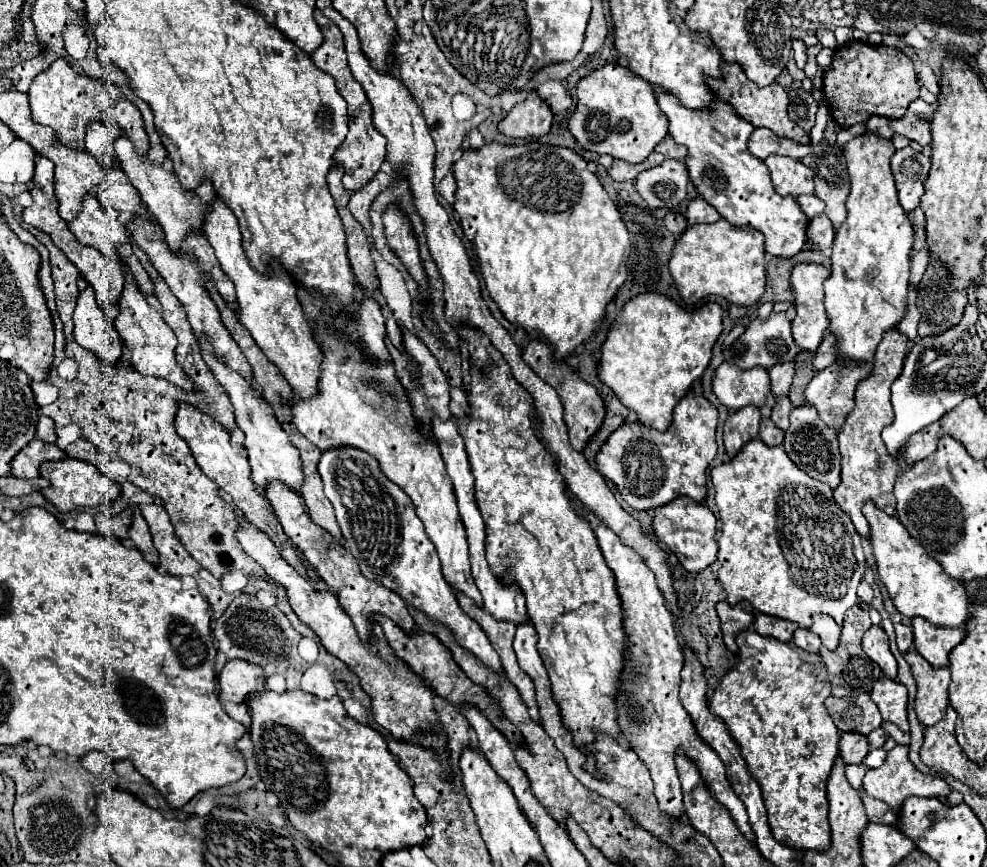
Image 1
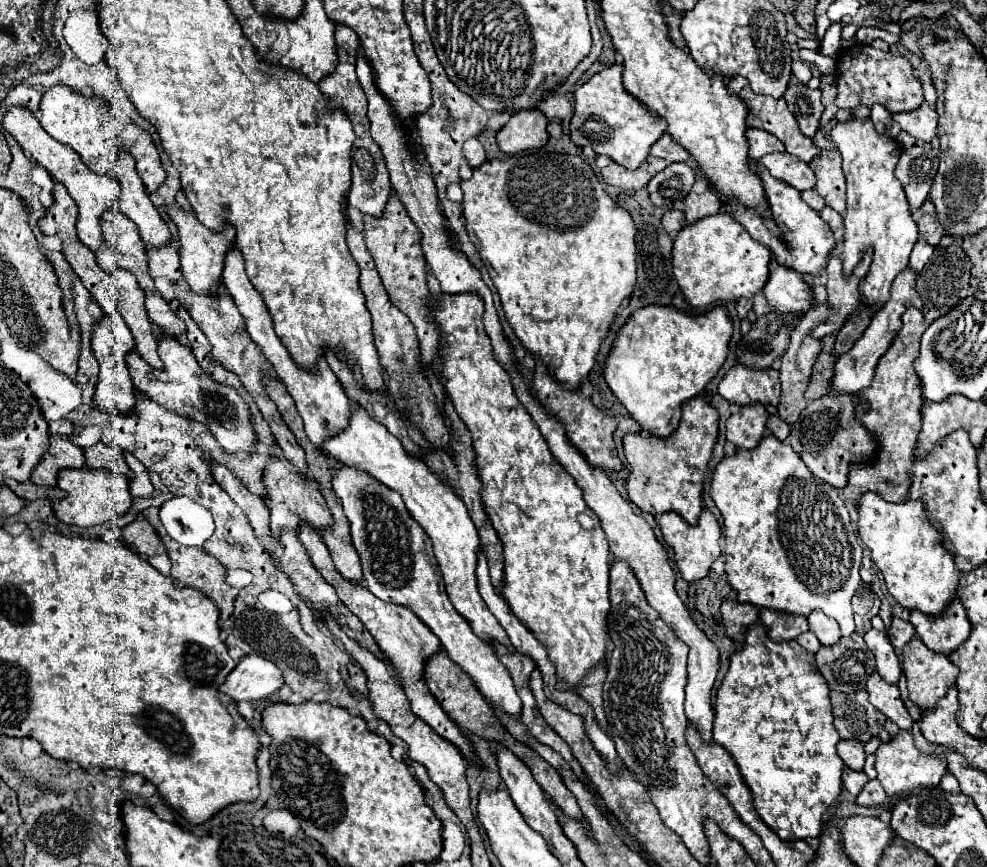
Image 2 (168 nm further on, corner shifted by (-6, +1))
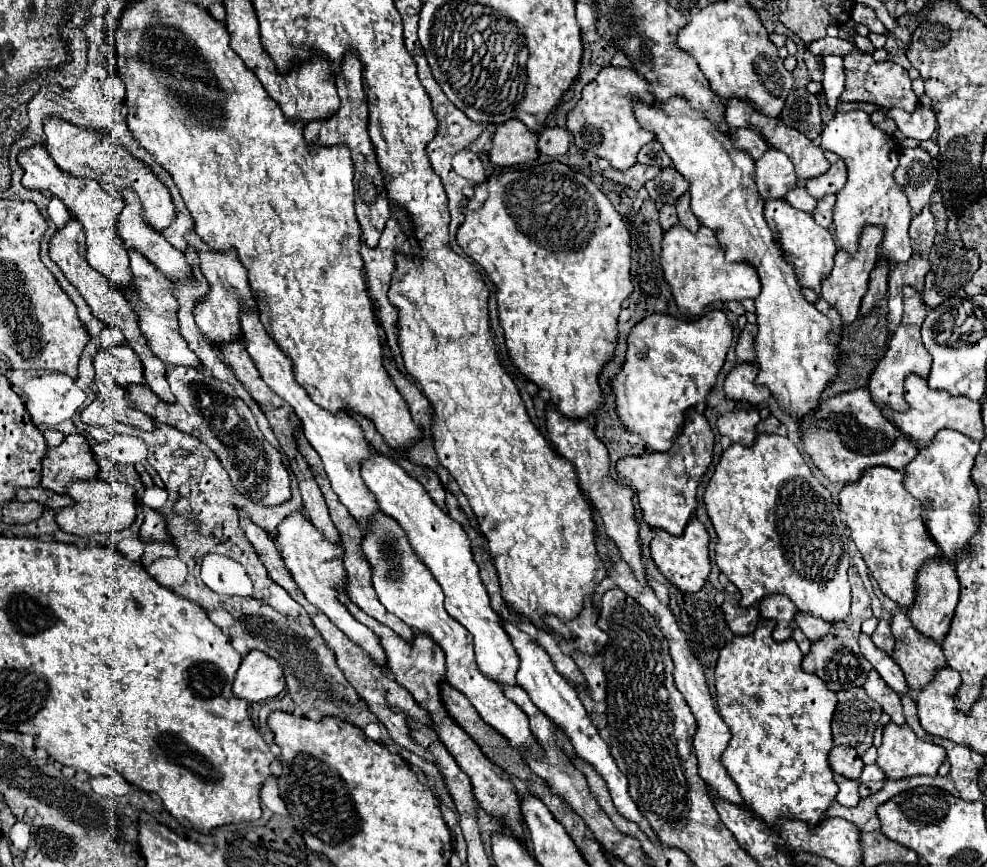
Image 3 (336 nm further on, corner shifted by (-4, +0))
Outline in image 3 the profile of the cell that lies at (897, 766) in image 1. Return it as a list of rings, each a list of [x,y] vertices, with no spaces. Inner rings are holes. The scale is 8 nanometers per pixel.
[[[887,724],[883,730],[883,742],[877,748],[879,758],[877,766],[885,772],[885,780],[901,780],[901,778],[911,778],[911,776],[937,776],[939,766],[945,760],[945,750],[943,746],[925,742],[913,734],[909,726],[897,726],[897,724]]]

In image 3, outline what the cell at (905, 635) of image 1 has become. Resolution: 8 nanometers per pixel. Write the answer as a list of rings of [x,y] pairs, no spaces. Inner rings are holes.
[[[881,618],[877,630],[871,634],[871,638],[873,638],[873,642],[875,642],[877,648],[883,648],[887,654],[893,652],[893,648],[895,648],[895,638],[893,638],[893,634],[891,634],[891,622],[889,622],[889,620],[883,620],[883,618]]]

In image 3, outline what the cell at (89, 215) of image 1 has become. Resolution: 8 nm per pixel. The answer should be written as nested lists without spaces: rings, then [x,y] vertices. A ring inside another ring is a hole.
[[[129,248],[129,260],[131,260],[131,274],[133,274],[133,284],[129,284],[123,292],[123,296],[133,304],[133,308],[137,308],[139,312],[139,326],[143,336],[147,338],[149,348],[157,354],[159,360],[163,360],[169,366],[175,364],[183,364],[183,366],[193,366],[193,368],[201,368],[197,356],[189,350],[187,342],[183,340],[183,336],[179,334],[179,324],[177,324],[177,300],[173,298],[173,284],[169,284],[169,280],[155,270],[155,266],[145,260],[145,256],[141,256],[141,252]]]

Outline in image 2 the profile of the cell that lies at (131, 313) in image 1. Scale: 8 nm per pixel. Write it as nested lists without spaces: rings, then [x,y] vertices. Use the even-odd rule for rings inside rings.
[[[165,335],[163,339],[159,337],[157,341],[159,357],[165,365],[165,371],[153,371],[137,353],[127,355],[127,369],[135,389],[153,399],[155,403],[159,403],[163,409],[203,423],[211,431],[211,435],[219,441],[225,453],[239,455],[239,451],[243,451],[245,455],[251,455],[255,451],[257,435],[251,423],[249,403],[233,387],[213,381],[193,359],[191,351],[183,347],[179,341],[175,341],[173,337],[169,339],[169,335]]]

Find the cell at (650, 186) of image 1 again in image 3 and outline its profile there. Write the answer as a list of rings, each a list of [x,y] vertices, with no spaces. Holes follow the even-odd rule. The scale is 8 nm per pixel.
[[[669,166],[669,168],[661,170],[659,176],[649,180],[649,184],[645,184],[645,188],[655,202],[673,204],[681,194],[685,194],[689,190],[689,182],[675,168]]]

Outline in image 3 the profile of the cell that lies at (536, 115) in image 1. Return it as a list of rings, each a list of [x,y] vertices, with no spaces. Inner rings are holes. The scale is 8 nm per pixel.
[[[507,120],[497,126],[489,152],[493,166],[513,166],[531,162],[539,156],[539,134],[533,134],[521,120]]]

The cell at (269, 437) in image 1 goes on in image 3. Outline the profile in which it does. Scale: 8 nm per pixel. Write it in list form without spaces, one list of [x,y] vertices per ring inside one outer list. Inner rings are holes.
[[[295,510],[291,512],[279,526],[277,526],[277,536],[275,542],[281,550],[281,558],[285,562],[285,568],[291,572],[293,580],[297,582],[297,586],[303,590],[305,598],[317,606],[319,610],[323,610],[329,620],[341,630],[345,632],[353,642],[357,642],[377,664],[385,666],[385,652],[377,640],[377,636],[365,628],[361,622],[357,622],[349,610],[345,610],[345,606],[339,602],[337,592],[343,590],[341,584],[345,580],[345,568],[343,568],[343,546],[339,544],[329,544],[329,540],[323,536],[321,530],[313,528],[311,520],[301,512]]]

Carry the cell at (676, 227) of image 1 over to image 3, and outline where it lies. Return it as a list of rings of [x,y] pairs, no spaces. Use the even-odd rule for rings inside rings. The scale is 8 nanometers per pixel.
[[[663,206],[659,210],[659,224],[663,230],[669,230],[677,224],[677,214],[675,214],[675,208],[673,206]]]

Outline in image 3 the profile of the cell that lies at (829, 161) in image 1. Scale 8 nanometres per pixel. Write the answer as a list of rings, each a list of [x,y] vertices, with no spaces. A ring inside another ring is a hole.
[[[827,152],[825,156],[827,156],[827,160],[831,162],[831,168],[829,168],[825,174],[821,174],[821,176],[817,176],[817,178],[813,178],[813,180],[807,180],[807,184],[805,184],[805,188],[807,188],[807,190],[811,192],[811,196],[817,198],[817,200],[823,200],[827,194],[839,192],[839,190],[845,186],[845,182],[847,182],[845,162],[843,162],[839,156],[831,154],[831,152]]]

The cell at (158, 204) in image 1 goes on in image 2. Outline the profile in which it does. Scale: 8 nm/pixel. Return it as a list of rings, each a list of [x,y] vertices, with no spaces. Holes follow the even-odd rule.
[[[175,207],[169,213],[171,213],[173,223],[179,229],[181,269],[183,269],[183,277],[189,283],[191,291],[205,293],[205,295],[219,295],[221,271],[223,271],[223,263],[225,263],[227,251],[235,245],[235,231],[231,227],[225,227],[221,233],[213,233],[203,223],[199,223],[195,215],[185,213],[181,207]]]

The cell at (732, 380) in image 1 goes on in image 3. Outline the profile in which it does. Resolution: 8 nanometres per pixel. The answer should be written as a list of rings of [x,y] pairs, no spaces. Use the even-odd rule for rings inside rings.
[[[747,362],[747,364],[737,364],[725,378],[723,390],[729,400],[745,400],[751,404],[765,402],[763,392],[759,390],[755,378],[757,378],[757,362]]]

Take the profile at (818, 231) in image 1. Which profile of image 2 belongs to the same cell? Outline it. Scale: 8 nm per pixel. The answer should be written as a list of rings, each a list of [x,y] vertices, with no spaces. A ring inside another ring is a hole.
[[[825,207],[819,215],[821,215],[821,219],[831,227],[831,231],[835,231],[835,229],[839,229],[839,227],[843,225],[843,217],[841,217],[837,211],[833,211],[831,207]]]

